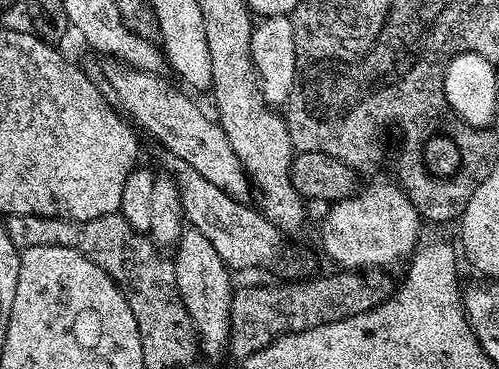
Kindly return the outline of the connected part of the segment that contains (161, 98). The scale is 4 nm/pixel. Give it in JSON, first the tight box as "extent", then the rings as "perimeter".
{"extent":[106,62,252,200],"perimeter":[[[121,62],[108,64],[110,65],[106,68],[106,80],[110,83],[111,90],[126,103],[125,111],[127,113],[130,111],[129,115],[139,125],[142,123],[171,152],[169,154],[171,157],[192,166],[192,170],[208,178],[212,186],[220,186],[220,190],[224,190],[235,200],[247,199],[246,195],[252,191],[251,178],[247,175],[240,158],[236,156],[236,150],[232,150],[228,134],[224,134],[222,125],[217,119],[210,117],[209,120],[185,96],[187,93],[181,87],[173,88],[165,80],[165,75],[128,68]]]}

